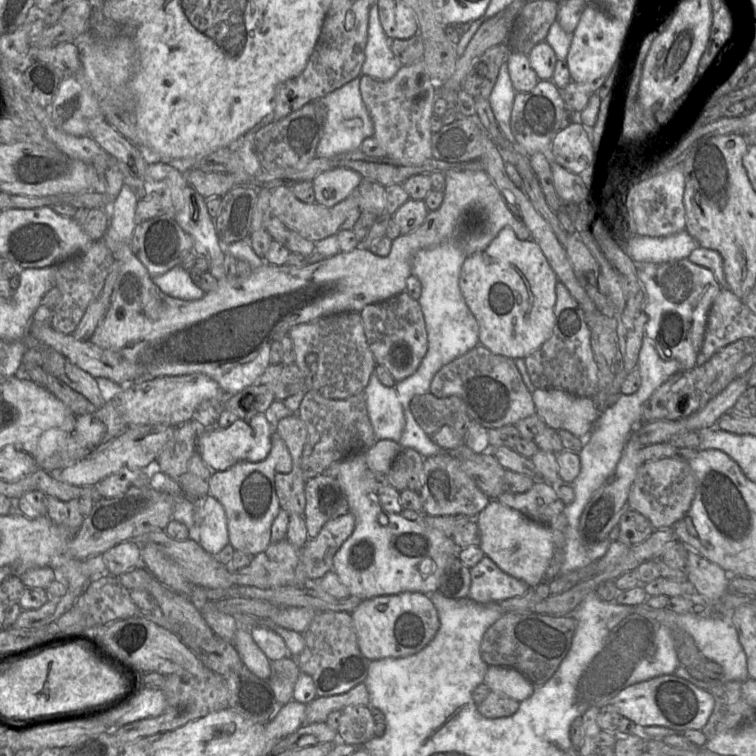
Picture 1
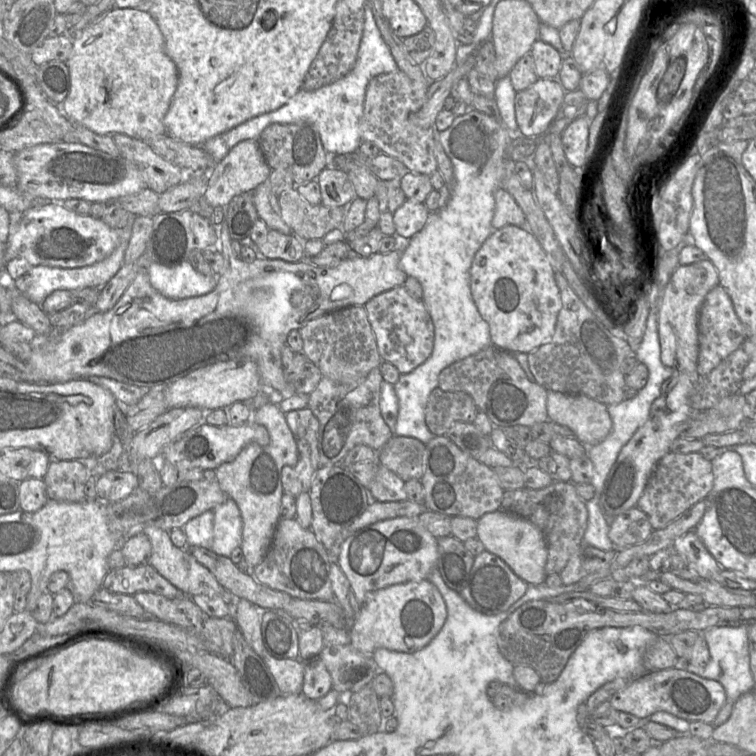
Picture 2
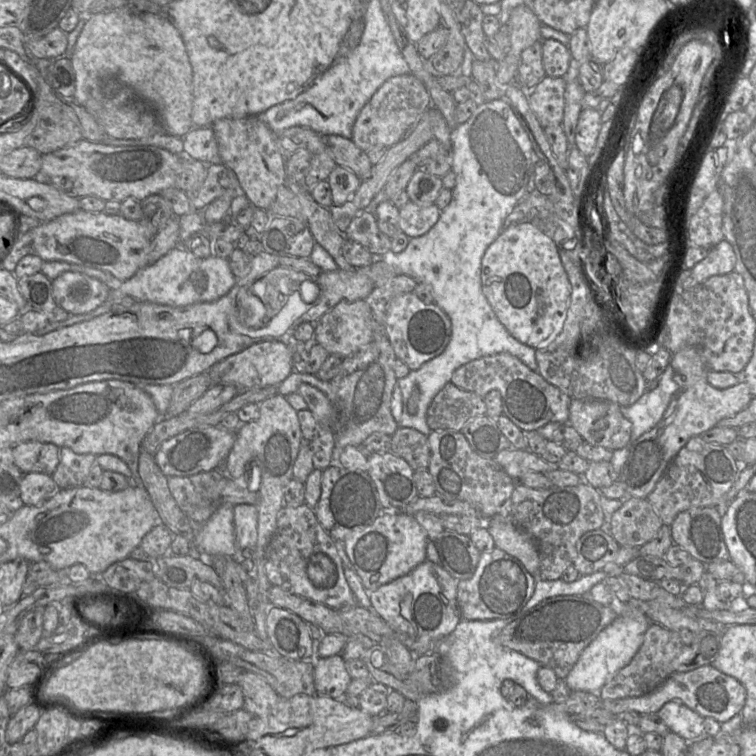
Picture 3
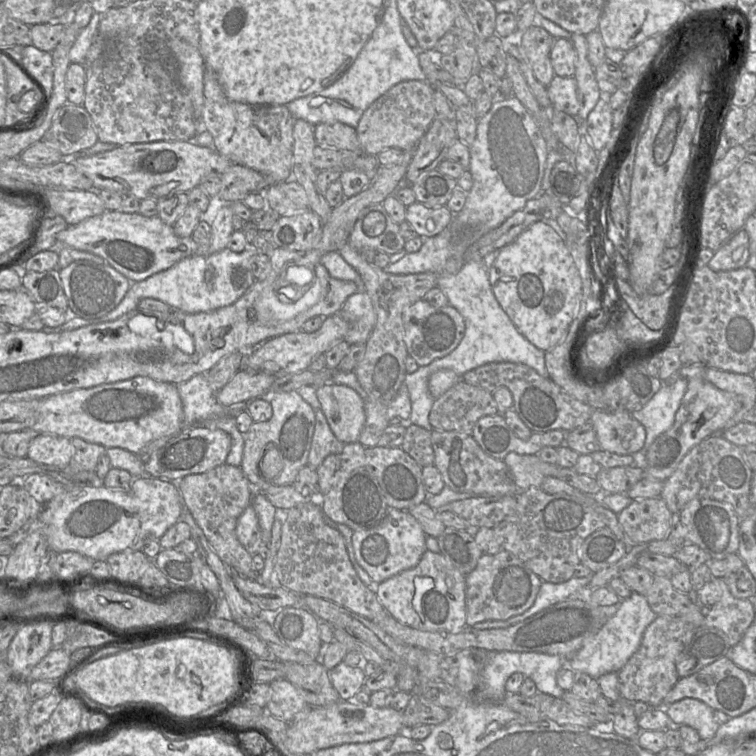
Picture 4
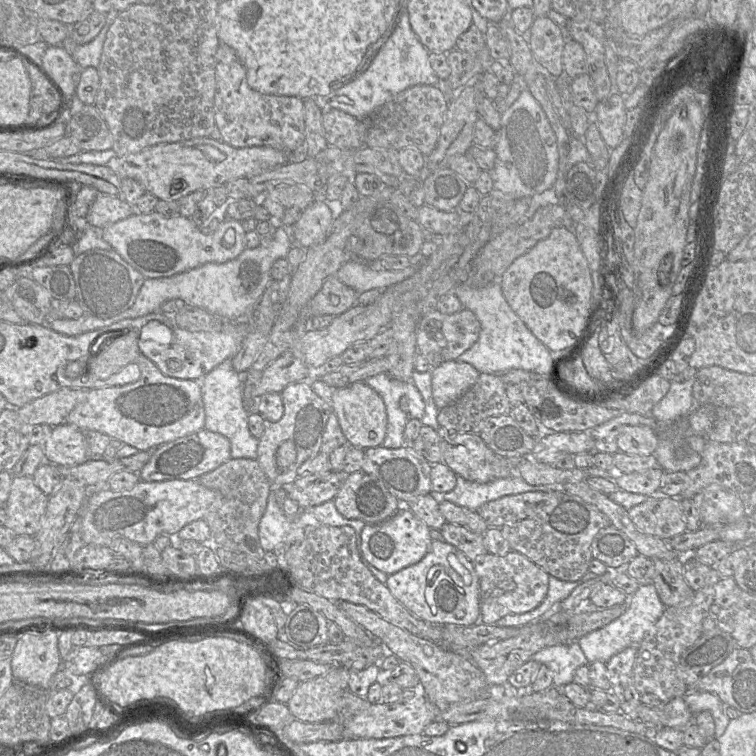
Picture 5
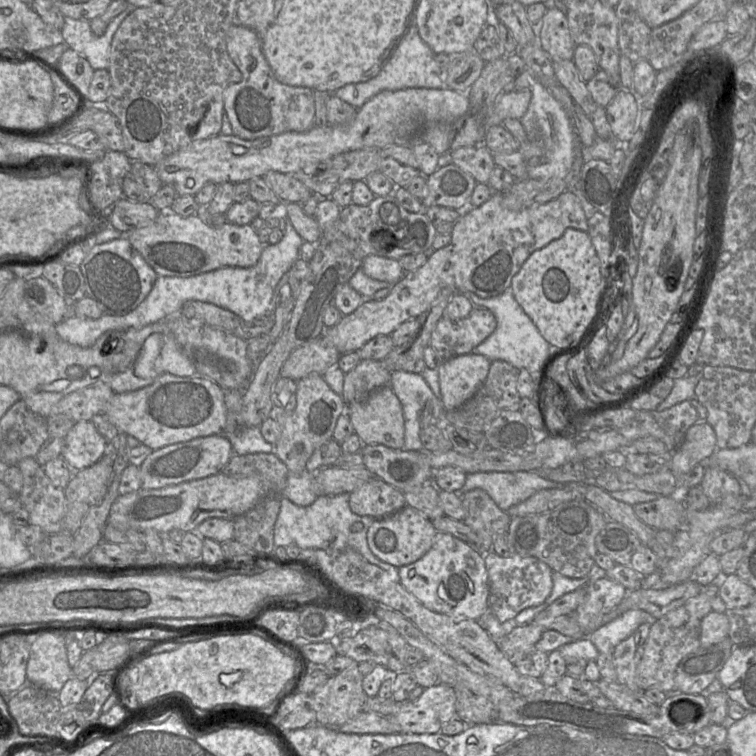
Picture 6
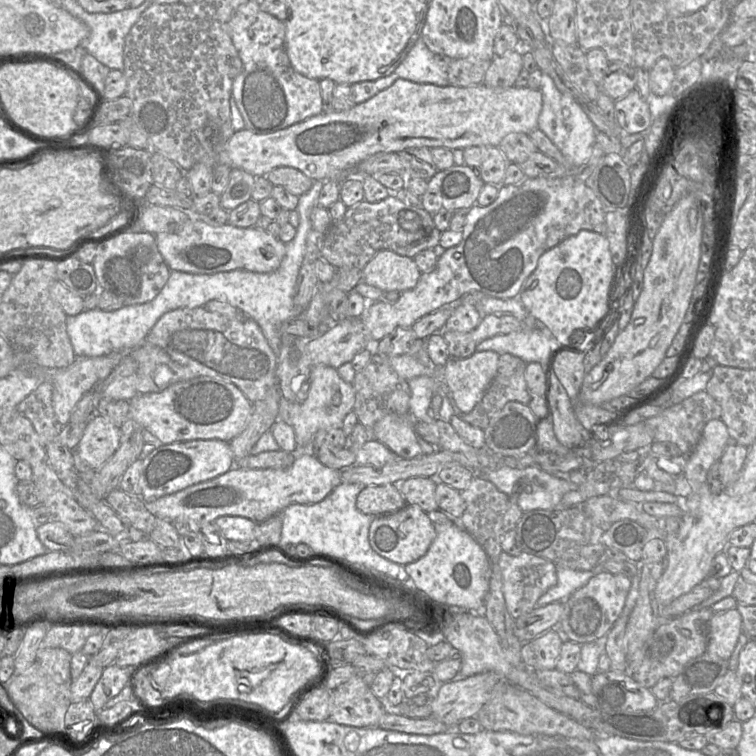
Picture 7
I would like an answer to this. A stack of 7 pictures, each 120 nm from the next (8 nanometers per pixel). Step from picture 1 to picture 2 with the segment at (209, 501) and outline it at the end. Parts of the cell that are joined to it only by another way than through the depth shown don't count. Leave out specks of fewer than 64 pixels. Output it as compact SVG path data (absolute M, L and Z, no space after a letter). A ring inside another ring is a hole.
M227 499L214 510L213 542L209 550L217 555L229 557L235 548L241 546L243 523L240 510L232 499Z

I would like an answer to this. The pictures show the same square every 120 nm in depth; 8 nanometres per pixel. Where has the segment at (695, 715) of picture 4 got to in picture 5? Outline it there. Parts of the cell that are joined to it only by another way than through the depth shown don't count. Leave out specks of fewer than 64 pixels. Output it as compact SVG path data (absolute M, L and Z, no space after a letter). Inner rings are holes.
M689 691L683 698L695 715L702 711L712 714L715 724L714 738L720 738L730 722L723 711L724 704L721 700L716 695L704 691Z

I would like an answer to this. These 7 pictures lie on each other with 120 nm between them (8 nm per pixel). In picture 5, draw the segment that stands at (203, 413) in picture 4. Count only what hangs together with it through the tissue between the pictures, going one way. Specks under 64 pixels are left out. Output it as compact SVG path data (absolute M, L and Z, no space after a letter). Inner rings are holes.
M226 359L199 380L205 410L204 429L224 435L231 444L231 457L256 459L259 440L248 428L249 410L243 397L243 376Z

